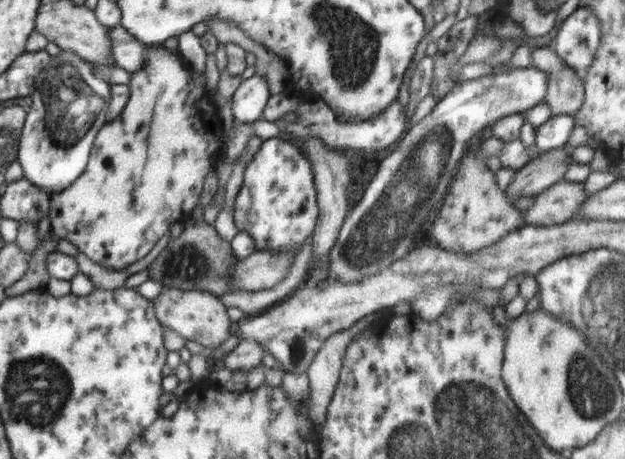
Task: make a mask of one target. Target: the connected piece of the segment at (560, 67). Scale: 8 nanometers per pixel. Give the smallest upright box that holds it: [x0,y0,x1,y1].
[531,46,584,116]

